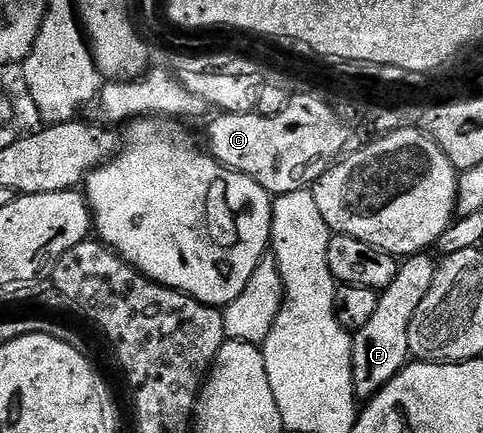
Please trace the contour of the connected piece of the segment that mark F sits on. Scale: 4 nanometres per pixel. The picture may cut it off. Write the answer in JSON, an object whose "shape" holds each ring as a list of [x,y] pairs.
{"shape":[[[418,254],[408,257],[398,267],[397,277],[386,287],[380,289],[379,306],[375,306],[375,314],[353,338],[353,387],[361,398],[372,398],[381,388],[401,373],[410,363],[409,327],[415,310],[419,310],[419,302],[427,298],[427,290],[431,290],[431,282],[437,273],[438,261],[429,254]]]}

